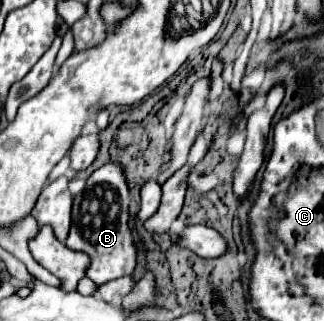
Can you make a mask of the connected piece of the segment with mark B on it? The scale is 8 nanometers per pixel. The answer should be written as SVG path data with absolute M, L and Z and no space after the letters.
M107 163L97 169L89 179L85 189L73 199L73 221L65 245L71 251L81 251L89 255L91 265L85 275L95 283L103 285L111 279L131 275L137 259L137 245L133 233L127 225L129 221L129 201L131 193L123 175L123 169L117 163Z

